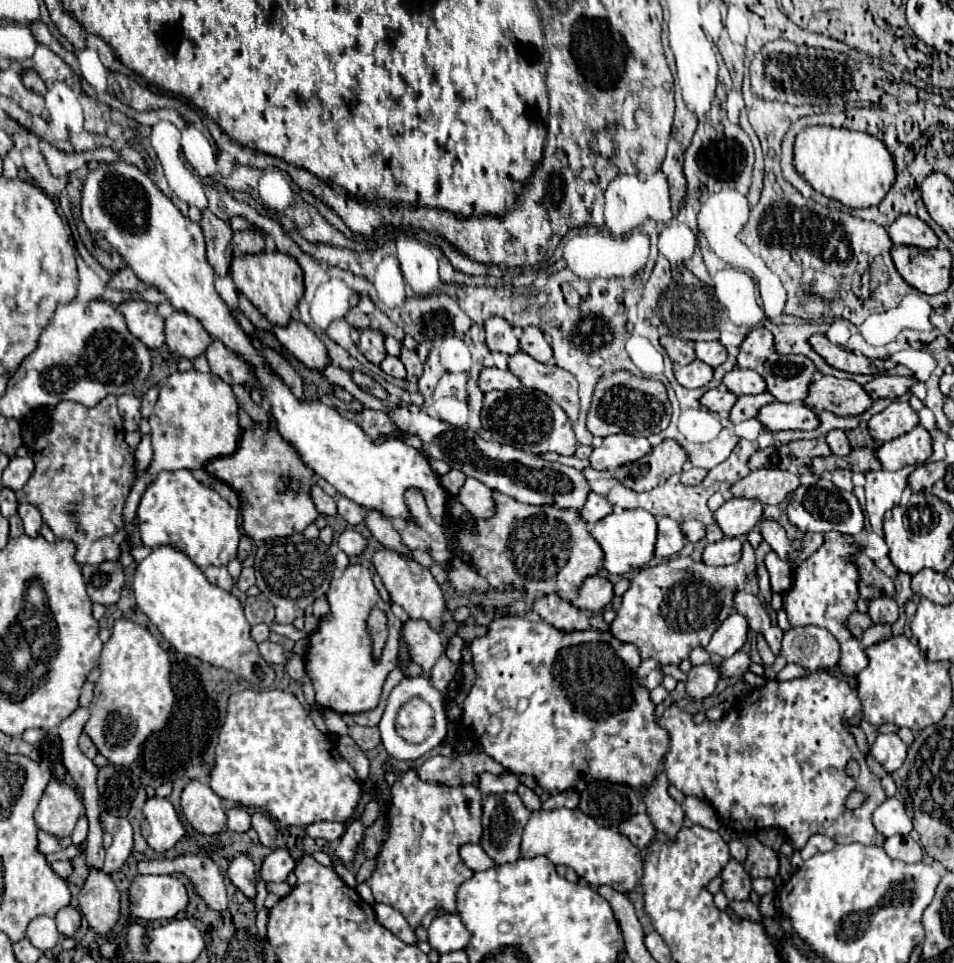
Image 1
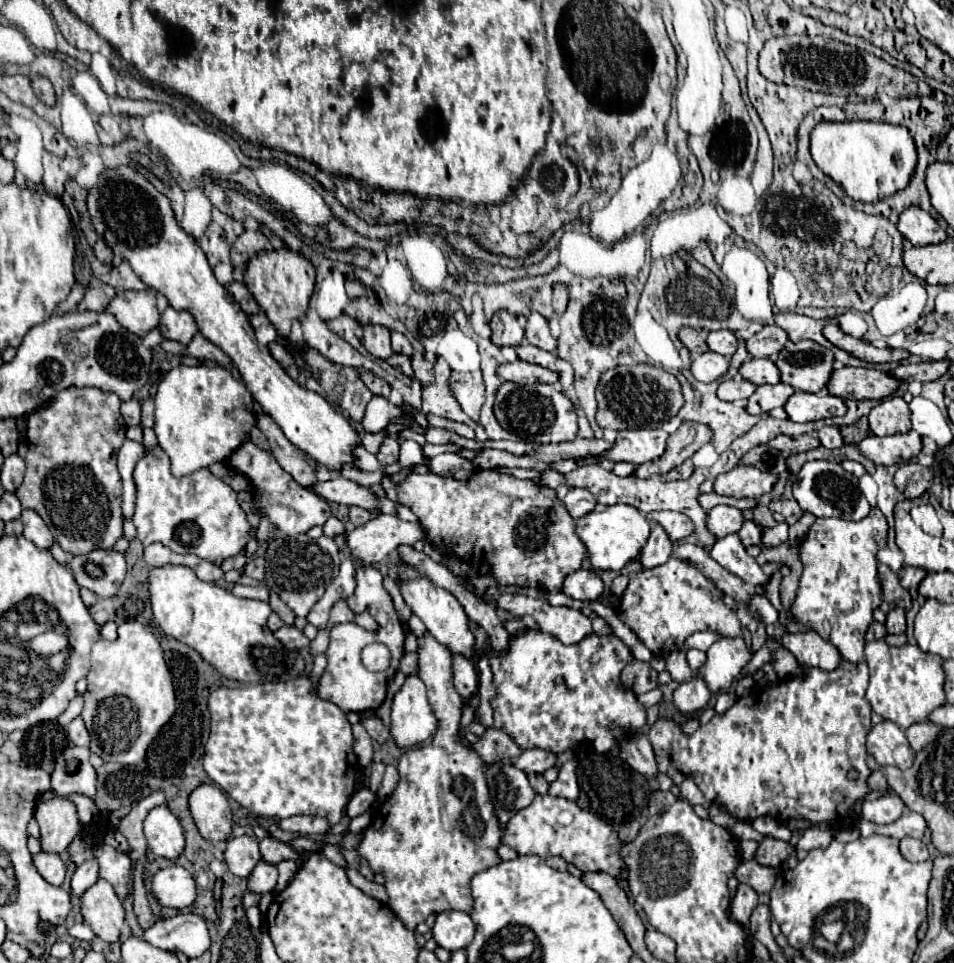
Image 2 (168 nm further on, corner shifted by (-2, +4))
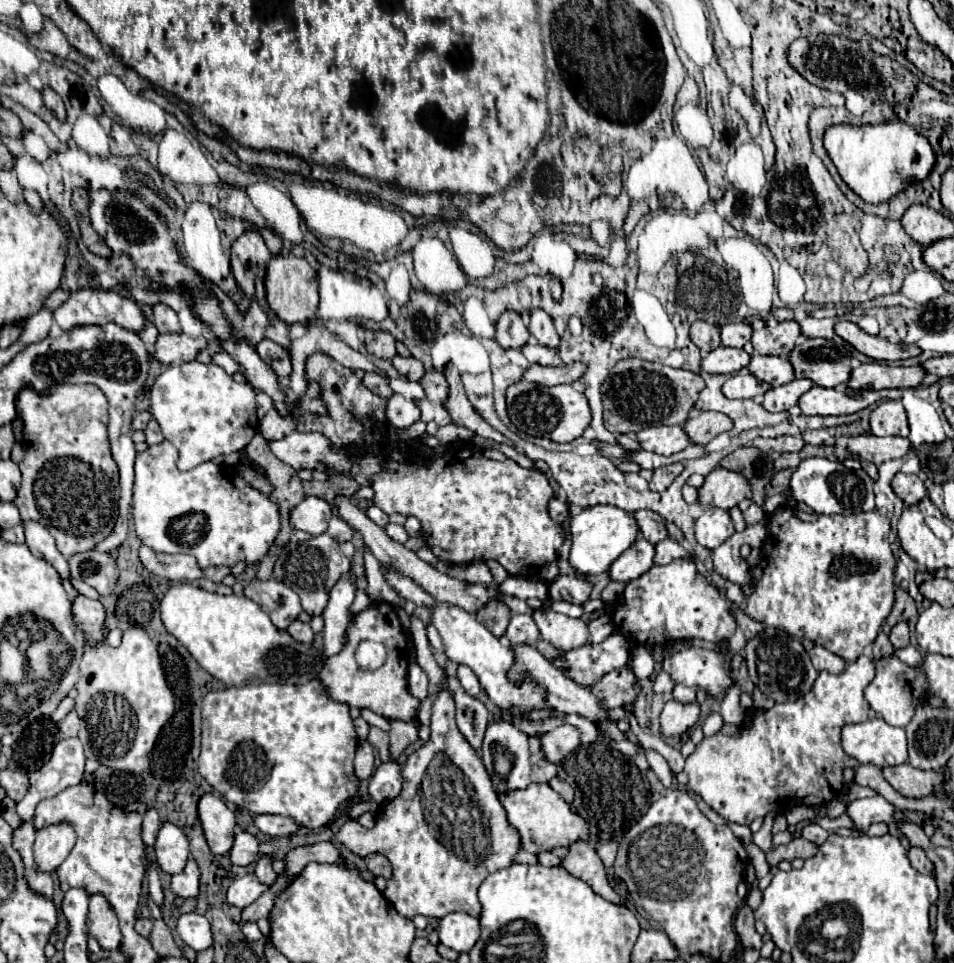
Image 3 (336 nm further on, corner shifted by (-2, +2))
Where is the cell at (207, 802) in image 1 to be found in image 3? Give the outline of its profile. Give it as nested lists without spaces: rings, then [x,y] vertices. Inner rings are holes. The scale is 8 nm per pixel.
[[[204,794],[200,798],[198,812],[210,850],[214,854],[226,854],[234,842],[234,812],[224,804],[222,798],[214,794]]]

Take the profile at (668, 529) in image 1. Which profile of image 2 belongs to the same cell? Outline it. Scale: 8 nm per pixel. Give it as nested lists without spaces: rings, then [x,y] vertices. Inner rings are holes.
[[[656,524],[652,528],[652,534],[650,534],[644,550],[640,552],[640,558],[638,560],[642,562],[644,568],[660,566],[660,564],[664,564],[672,556],[672,548],[674,548],[674,542],[666,534],[666,530],[660,524]]]

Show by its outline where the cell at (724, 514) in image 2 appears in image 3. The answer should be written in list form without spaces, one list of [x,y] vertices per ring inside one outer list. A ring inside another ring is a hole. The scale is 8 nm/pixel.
[[[708,508],[694,526],[696,540],[708,550],[718,548],[726,538],[730,538],[736,530],[730,520],[730,514],[722,508]]]

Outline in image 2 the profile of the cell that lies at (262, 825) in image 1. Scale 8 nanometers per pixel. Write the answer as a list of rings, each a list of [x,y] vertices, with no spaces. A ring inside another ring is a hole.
[[[272,836],[260,840],[260,854],[262,854],[262,858],[264,858],[266,862],[270,862],[270,864],[278,864],[278,862],[290,860],[290,858],[292,858],[294,862],[298,862],[298,858],[302,856],[302,852],[304,852],[304,850],[296,850],[296,848],[284,844],[284,842],[280,842],[280,840],[272,838]]]

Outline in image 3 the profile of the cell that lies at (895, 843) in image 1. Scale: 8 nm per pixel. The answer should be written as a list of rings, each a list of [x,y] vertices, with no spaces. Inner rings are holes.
[[[910,848],[908,850],[908,858],[910,858],[910,864],[918,870],[918,872],[922,872],[922,874],[934,874],[934,866],[932,866],[932,862],[928,860],[928,856],[926,856],[926,852],[922,850],[922,848]]]

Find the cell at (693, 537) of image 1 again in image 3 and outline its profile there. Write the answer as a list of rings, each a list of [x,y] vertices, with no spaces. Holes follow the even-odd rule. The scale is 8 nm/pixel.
[[[640,510],[640,512],[634,512],[632,516],[634,516],[636,524],[638,524],[640,534],[648,542],[656,544],[656,542],[668,538],[668,532],[664,528],[664,518],[662,516],[656,516],[656,512],[644,512],[644,510]]]

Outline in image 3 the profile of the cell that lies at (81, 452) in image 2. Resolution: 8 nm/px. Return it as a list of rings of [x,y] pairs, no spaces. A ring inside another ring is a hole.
[[[58,384],[50,392],[34,392],[24,388],[16,398],[18,412],[24,420],[24,460],[20,462],[22,486],[14,500],[20,510],[22,520],[34,520],[48,528],[54,536],[58,550],[70,558],[78,552],[92,550],[100,540],[104,540],[118,516],[118,472],[116,462],[110,454],[108,442],[108,402],[100,388],[92,384]]]

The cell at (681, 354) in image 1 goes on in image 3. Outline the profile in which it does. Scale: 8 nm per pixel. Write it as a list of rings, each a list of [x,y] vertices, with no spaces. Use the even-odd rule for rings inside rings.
[[[696,320],[690,326],[690,338],[702,352],[708,352],[708,350],[714,350],[720,346],[720,328],[716,324]]]

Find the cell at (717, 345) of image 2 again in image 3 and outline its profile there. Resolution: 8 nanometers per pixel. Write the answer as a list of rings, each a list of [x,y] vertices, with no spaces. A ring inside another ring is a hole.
[[[738,322],[738,324],[724,324],[720,328],[722,332],[722,344],[730,348],[742,348],[746,342],[752,338],[752,326],[748,322]]]

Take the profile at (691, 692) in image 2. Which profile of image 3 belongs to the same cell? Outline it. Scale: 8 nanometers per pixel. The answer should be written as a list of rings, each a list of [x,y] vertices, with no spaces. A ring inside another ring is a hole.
[[[674,700],[666,702],[660,714],[660,732],[662,736],[682,736],[698,722],[700,704],[676,704]]]

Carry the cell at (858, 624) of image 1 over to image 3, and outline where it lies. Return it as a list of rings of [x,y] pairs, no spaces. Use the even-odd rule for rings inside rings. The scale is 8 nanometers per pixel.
[[[880,632],[878,638],[876,638],[876,642],[874,642],[874,658],[880,660],[880,658],[888,658],[892,654],[894,654],[894,646],[890,644],[888,636],[884,632]]]

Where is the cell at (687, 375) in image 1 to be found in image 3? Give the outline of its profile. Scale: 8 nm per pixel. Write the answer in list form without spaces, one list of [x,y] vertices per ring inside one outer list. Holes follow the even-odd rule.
[[[718,346],[702,358],[702,370],[710,374],[732,374],[750,364],[750,354],[740,348]]]

